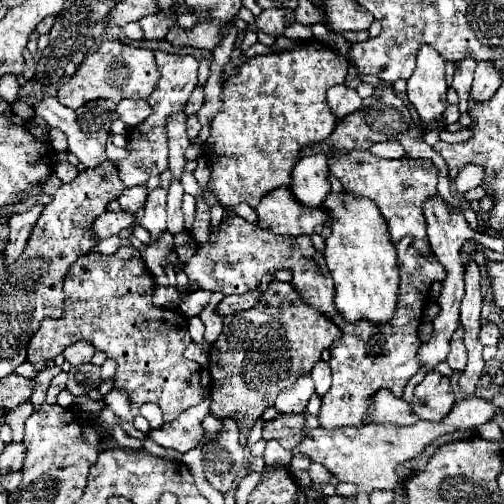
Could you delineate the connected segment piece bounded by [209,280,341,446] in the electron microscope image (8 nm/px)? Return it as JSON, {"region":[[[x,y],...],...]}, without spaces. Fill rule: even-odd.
{"region":[[[273,280],[253,308],[223,318],[223,332],[209,348],[213,414],[233,418],[245,446],[263,410],[273,406],[281,390],[293,386],[299,376],[309,374],[313,364],[321,360],[321,352],[339,338],[339,328],[313,306],[305,304],[289,282]]]}

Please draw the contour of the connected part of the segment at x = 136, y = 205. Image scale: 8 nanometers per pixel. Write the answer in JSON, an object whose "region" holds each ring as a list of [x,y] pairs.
{"region":[[[133,186],[133,188],[125,188],[119,196],[119,204],[125,212],[137,212],[139,208],[143,208],[147,198],[147,188],[145,186]]]}

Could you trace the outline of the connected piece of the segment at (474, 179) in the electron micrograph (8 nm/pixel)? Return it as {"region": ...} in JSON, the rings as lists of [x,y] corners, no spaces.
{"region":[[[477,164],[463,166],[461,172],[459,172],[459,176],[455,178],[455,190],[457,190],[457,194],[463,196],[467,190],[479,186],[483,182],[483,178],[485,178],[485,174],[483,174],[481,166],[477,166]]]}

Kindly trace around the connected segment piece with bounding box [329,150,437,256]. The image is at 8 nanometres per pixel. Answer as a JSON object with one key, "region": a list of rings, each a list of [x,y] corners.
{"region":[[[351,150],[345,156],[331,158],[329,170],[341,180],[345,192],[351,192],[359,198],[367,196],[379,206],[387,222],[393,244],[397,244],[403,236],[411,234],[419,254],[427,256],[431,252],[427,240],[427,228],[425,228],[425,214],[423,214],[425,200],[437,194],[437,168],[433,166],[431,160],[423,160],[423,158],[415,160],[407,156],[399,160],[385,160],[373,156],[369,150]]]}

